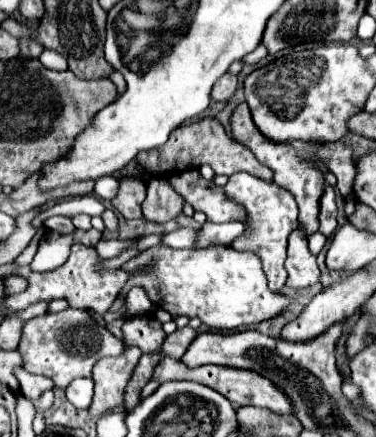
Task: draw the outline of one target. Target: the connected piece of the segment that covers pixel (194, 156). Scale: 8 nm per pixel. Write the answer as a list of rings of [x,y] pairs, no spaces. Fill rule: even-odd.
[[[204,117],[204,119],[196,121],[196,123],[182,125],[182,127],[174,129],[170,133],[170,139],[162,147],[156,147],[156,149],[150,149],[150,151],[140,151],[136,155],[136,159],[138,159],[138,163],[142,163],[150,171],[170,173],[170,175],[186,171],[186,169],[200,167],[204,163],[210,165],[214,169],[214,173],[228,175],[228,177],[238,173],[238,171],[246,171],[246,173],[252,173],[252,175],[264,179],[264,181],[272,181],[272,175],[274,175],[272,169],[262,165],[248,147],[232,141],[226,135],[222,123],[216,117]]]

